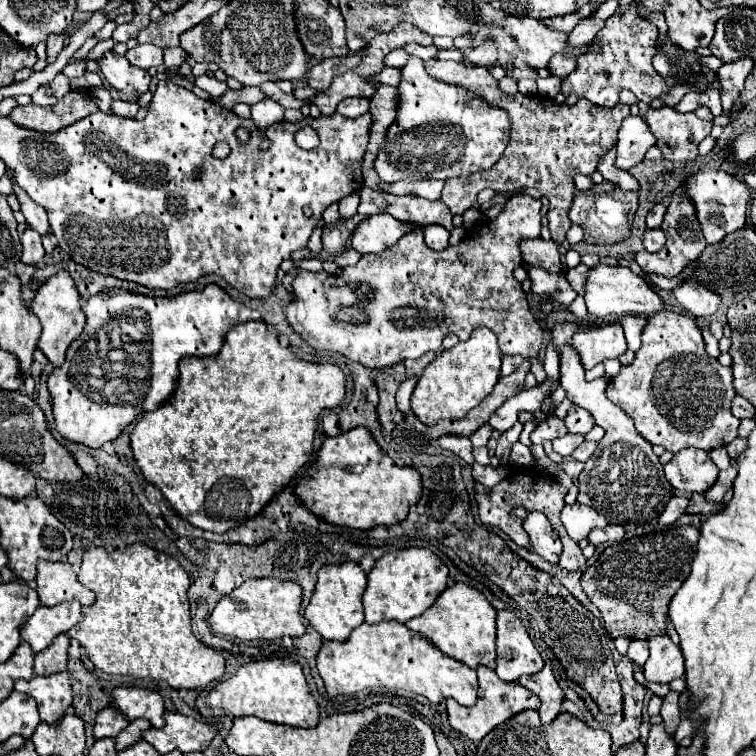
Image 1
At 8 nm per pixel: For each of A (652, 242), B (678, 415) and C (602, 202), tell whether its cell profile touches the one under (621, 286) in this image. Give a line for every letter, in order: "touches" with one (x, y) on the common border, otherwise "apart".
A: apart
B: touches (656, 314)
C: apart

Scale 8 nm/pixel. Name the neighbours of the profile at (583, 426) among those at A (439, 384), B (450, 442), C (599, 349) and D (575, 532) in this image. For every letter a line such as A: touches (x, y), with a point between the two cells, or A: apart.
A: apart
B: apart
C: apart
D: apart

